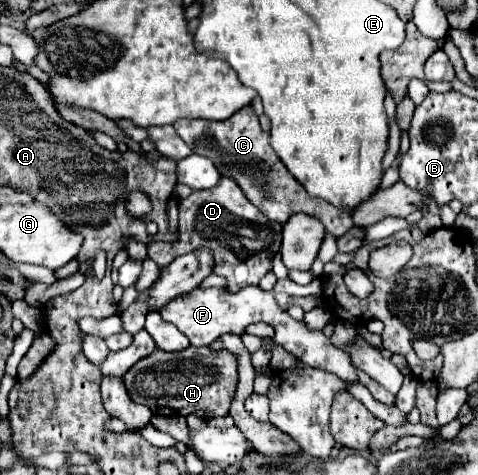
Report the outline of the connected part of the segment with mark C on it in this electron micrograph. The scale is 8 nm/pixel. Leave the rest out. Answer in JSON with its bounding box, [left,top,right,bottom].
[174,106,352,236]

